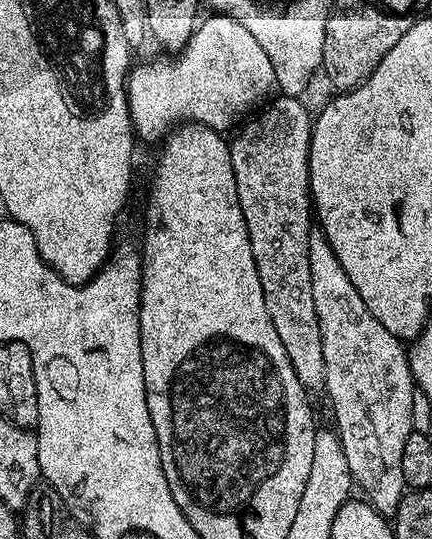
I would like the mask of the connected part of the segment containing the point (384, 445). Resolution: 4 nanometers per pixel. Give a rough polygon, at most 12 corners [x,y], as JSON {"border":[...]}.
{"border":[[319,227],[323,391],[355,487],[386,518],[416,400],[405,345]]}

